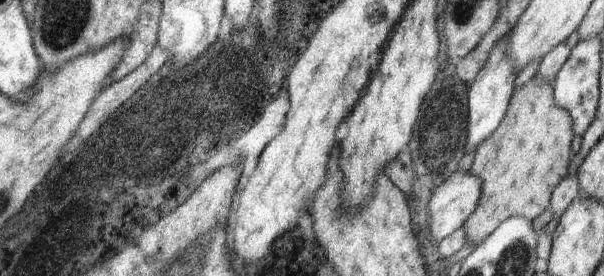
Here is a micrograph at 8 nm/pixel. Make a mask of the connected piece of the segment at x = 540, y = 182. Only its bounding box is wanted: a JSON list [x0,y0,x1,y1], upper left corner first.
[462,74,572,246]

